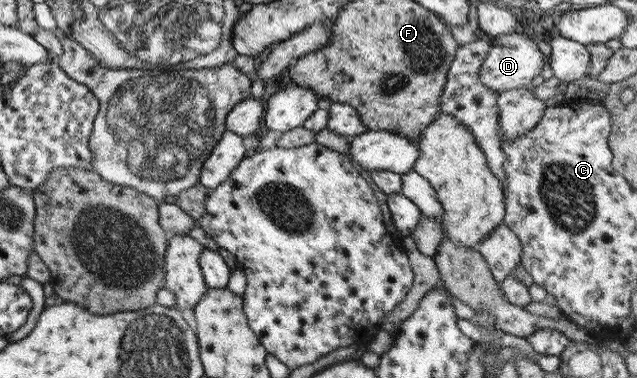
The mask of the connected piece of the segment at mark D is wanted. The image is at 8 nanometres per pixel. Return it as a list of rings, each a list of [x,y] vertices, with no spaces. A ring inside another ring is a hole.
[[[520,33],[503,34],[489,38],[490,48],[477,71],[476,80],[488,90],[501,93],[529,86],[533,77],[541,74],[544,57],[537,49],[536,42]]]

